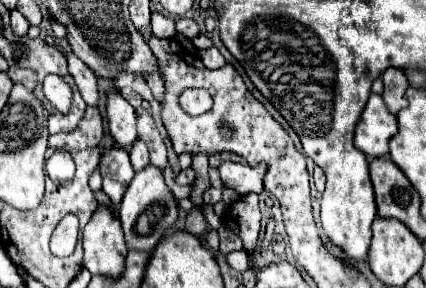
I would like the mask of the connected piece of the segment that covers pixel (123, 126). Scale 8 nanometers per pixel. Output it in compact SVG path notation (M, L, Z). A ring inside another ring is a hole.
M112 90L108 94L106 102L108 110L108 122L110 122L110 134L114 136L116 144L122 148L128 148L136 142L136 112L134 108L120 96L120 92Z

